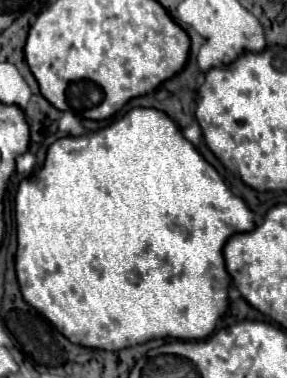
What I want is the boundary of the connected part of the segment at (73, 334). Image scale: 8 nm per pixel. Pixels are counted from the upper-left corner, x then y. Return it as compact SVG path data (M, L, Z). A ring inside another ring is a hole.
M132 108L126 116L112 122L88 136L66 136L56 140L46 154L46 162L38 174L20 182L16 194L16 276L24 300L42 312L70 342L98 348L98 350L122 350L136 344L144 344L154 338L180 338L202 340L216 330L218 320L229 308L228 291L232 278L224 268L222 248L226 240L236 232L250 232L254 228L254 212L248 204L234 196L224 184L222 176L210 166L198 150L184 138L180 126L164 112L154 108Z

